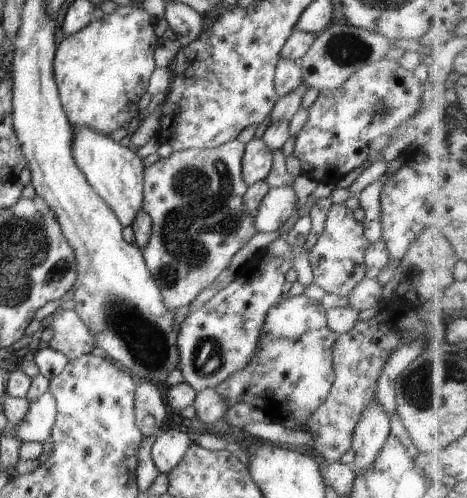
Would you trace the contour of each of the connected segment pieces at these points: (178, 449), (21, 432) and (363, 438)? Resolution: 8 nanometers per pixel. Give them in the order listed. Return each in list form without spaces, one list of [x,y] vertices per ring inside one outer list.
[[[170,429],[167,432],[159,432],[156,442],[152,445],[152,458],[160,473],[168,473],[180,460],[193,442],[189,434]]]
[[[50,391],[30,401],[30,408],[24,418],[14,425],[16,440],[40,442],[48,440],[57,415],[56,399]]]
[[[374,400],[365,407],[353,431],[351,449],[356,458],[351,466],[356,475],[366,473],[376,463],[389,435],[389,415]]]

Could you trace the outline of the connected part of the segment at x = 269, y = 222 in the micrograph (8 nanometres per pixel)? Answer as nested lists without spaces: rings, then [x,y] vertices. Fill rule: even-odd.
[[[270,188],[253,218],[256,231],[272,233],[280,230],[295,214],[297,206],[297,197],[292,188]]]

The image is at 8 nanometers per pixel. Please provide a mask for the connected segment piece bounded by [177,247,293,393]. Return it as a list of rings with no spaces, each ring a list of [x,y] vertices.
[[[267,247],[248,260],[236,274],[236,278],[214,294],[208,302],[194,310],[182,322],[177,338],[179,367],[185,383],[196,393],[214,389],[224,380],[241,372],[256,355],[269,309],[280,300],[286,273],[293,269],[293,263],[276,258]]]

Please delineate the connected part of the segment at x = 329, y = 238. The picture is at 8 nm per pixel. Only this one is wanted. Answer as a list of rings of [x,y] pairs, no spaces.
[[[333,204],[325,230],[314,244],[310,254],[313,283],[327,293],[346,297],[365,278],[365,251],[371,246],[365,236],[365,226],[353,218],[352,210],[342,204]]]

